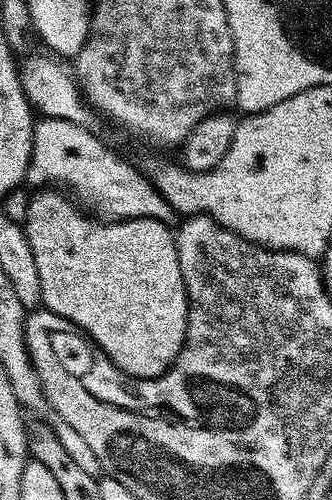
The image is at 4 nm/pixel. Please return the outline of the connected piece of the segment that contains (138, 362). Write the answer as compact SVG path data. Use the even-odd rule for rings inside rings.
M39 189L31 195L25 230L27 232L27 240L29 241L29 249L33 249L33 261L37 261L37 277L41 277L42 306L48 311L65 317L73 325L80 327L107 354L108 360L114 363L122 374L134 377L135 379L155 379L158 375L166 373L173 360L179 356L179 350L183 347L185 333L187 332L187 290L181 277L181 265L177 257L175 235L172 228L166 223L157 222L156 219L100 221L98 218L92 217L90 214L80 210L62 190Z

